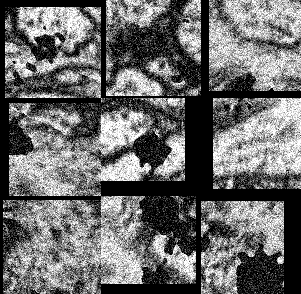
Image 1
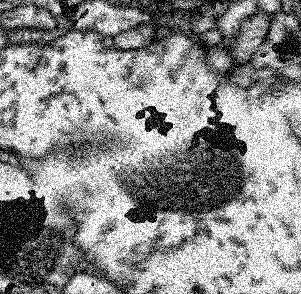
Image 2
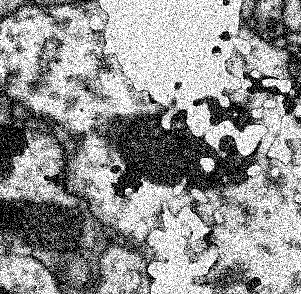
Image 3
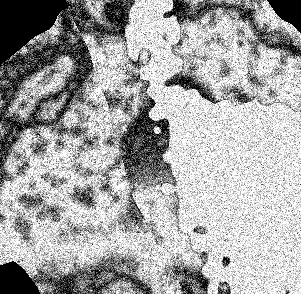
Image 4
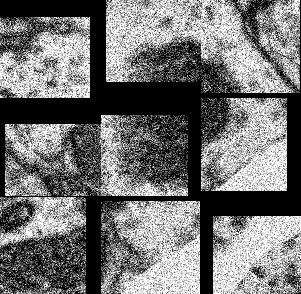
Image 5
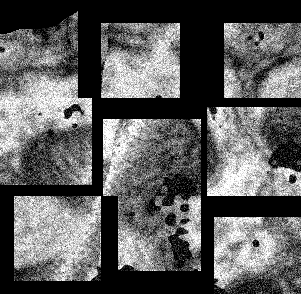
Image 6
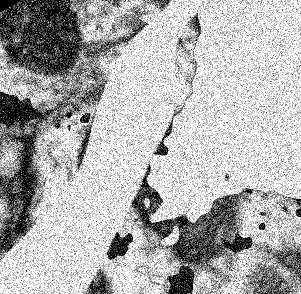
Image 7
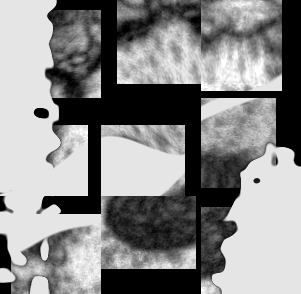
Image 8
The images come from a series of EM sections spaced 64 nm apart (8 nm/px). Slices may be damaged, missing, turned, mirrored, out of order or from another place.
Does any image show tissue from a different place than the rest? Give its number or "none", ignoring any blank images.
1

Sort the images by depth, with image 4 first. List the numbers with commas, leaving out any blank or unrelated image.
4, 3, 2, 5, 8, 6, 7

